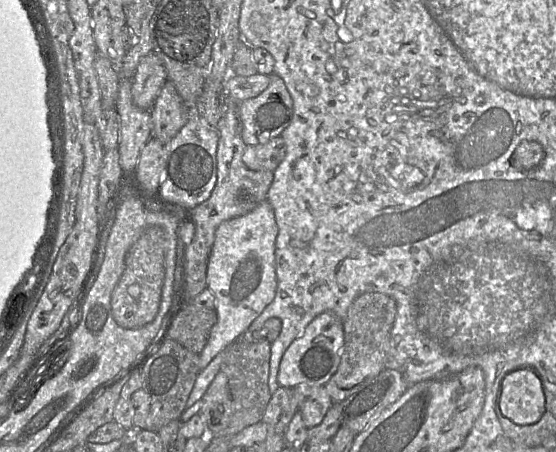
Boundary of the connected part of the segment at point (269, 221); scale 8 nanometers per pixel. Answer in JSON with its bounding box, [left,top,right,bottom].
[199,200,278,370]

